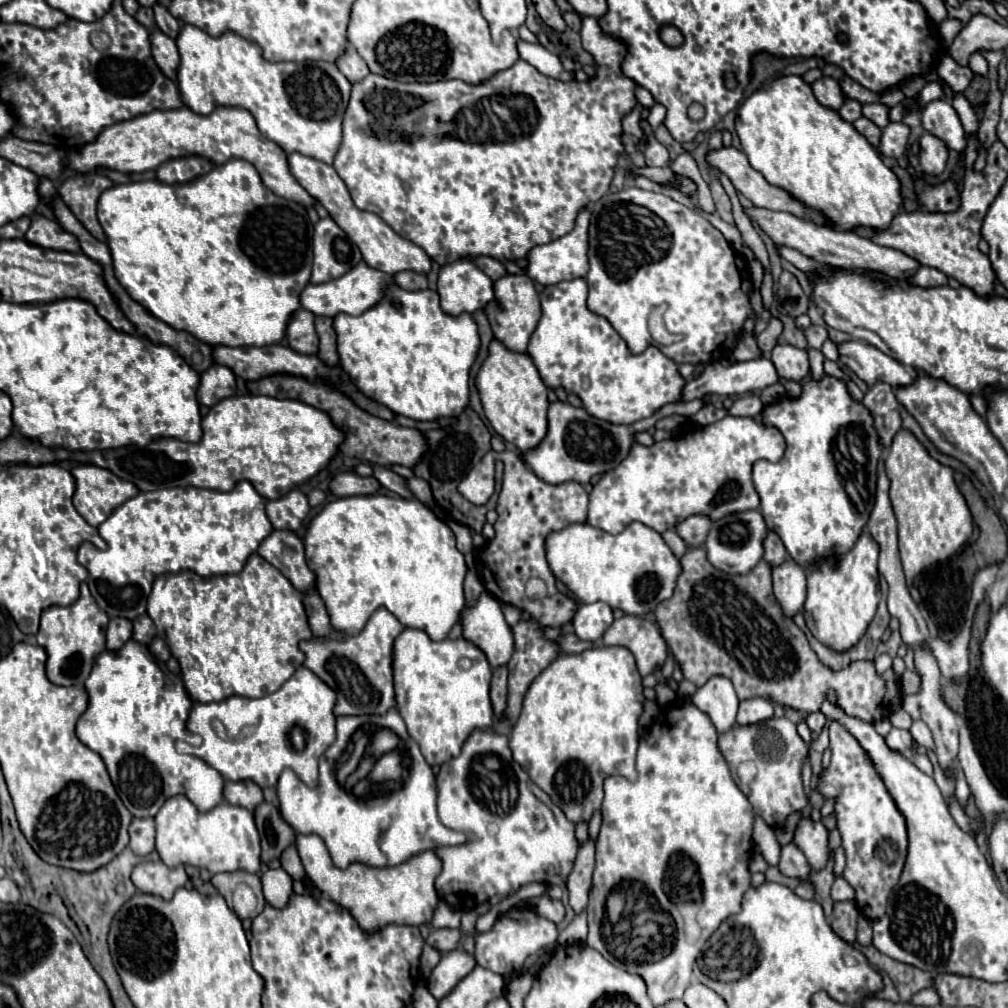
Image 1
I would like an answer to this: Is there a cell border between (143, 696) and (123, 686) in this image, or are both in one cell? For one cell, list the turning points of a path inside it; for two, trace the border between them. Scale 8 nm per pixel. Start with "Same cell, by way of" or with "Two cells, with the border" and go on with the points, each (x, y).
Same cell, by way of (132, 691)

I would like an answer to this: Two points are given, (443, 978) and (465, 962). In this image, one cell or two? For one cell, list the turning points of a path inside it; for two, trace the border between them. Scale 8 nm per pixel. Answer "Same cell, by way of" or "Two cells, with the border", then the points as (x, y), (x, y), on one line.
Same cell, by way of (451, 971)

